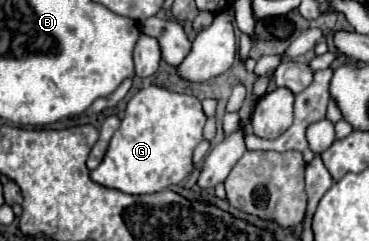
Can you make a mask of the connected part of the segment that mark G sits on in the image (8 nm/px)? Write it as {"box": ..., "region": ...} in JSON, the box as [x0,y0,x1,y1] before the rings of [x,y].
{"box":[90,85,206,195],"region":[[[156,85],[144,87],[128,101],[122,125],[114,133],[102,163],[90,173],[90,177],[104,187],[130,195],[168,189],[192,173],[192,153],[202,141],[204,123],[206,115],[194,95],[172,93]]]}

